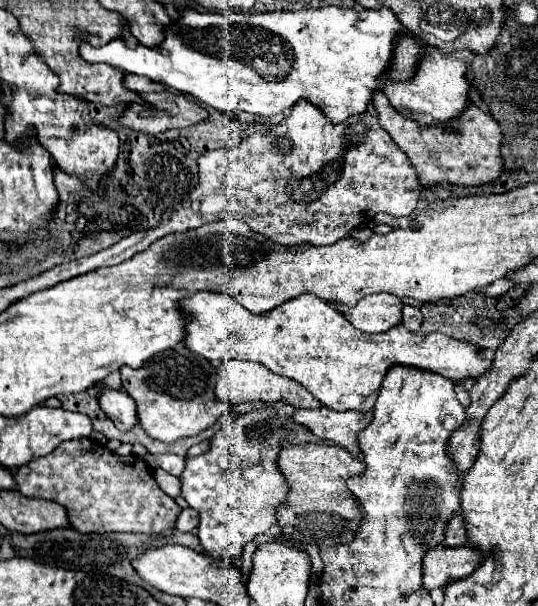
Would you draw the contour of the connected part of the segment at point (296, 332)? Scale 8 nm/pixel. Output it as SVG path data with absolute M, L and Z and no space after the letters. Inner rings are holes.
M199 290L181 298L179 308L181 314L185 314L185 348L211 362L231 358L259 362L279 376L297 380L321 404L339 412L371 410L377 400L381 380L393 364L431 370L451 378L453 382L469 376L481 376L491 366L491 362L479 358L477 346L445 334L419 336L407 332L405 326L379 334L363 334L337 308L329 306L329 302L315 294L301 294L267 314L251 314L223 292ZM349 396L359 400L345 400Z

